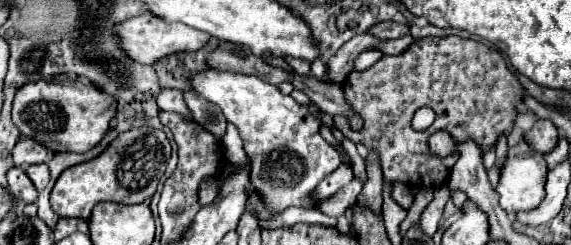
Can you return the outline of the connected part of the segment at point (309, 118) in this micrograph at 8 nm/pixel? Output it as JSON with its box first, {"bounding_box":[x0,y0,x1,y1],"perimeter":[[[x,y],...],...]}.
{"bounding_box":[188,68,340,214],"perimeter":[[[208,68],[190,74],[188,82],[200,96],[214,102],[226,120],[238,128],[250,158],[252,188],[264,196],[266,206],[274,214],[284,212],[288,206],[316,208],[316,204],[310,204],[310,192],[324,176],[338,168],[340,154],[320,136],[320,120],[306,106],[300,106],[292,96],[284,96],[276,86],[258,76],[240,72]]]}

